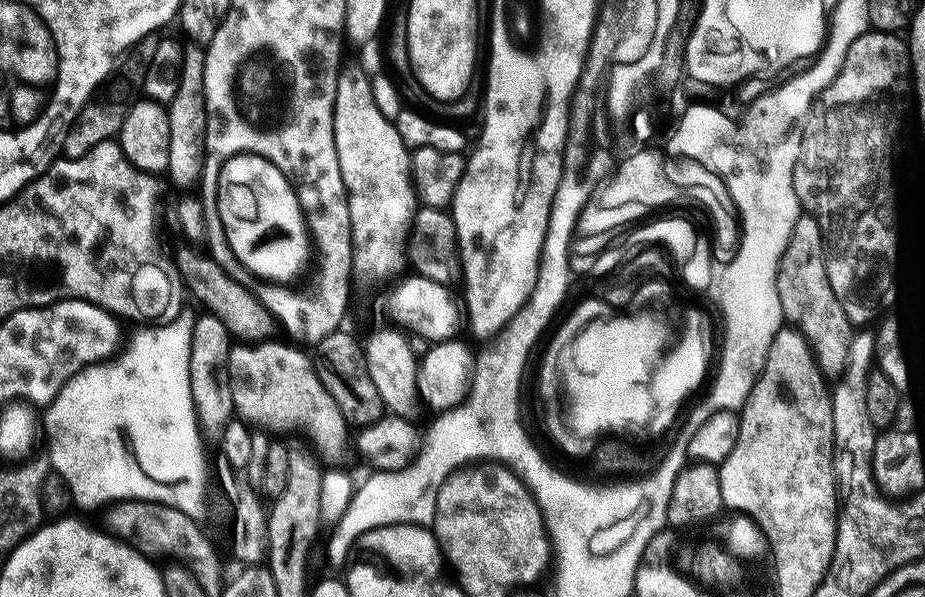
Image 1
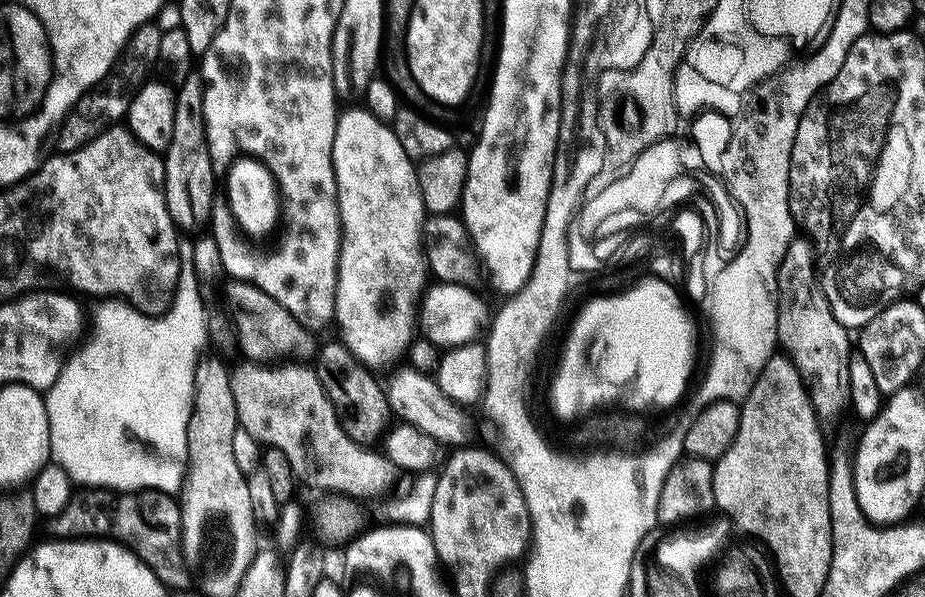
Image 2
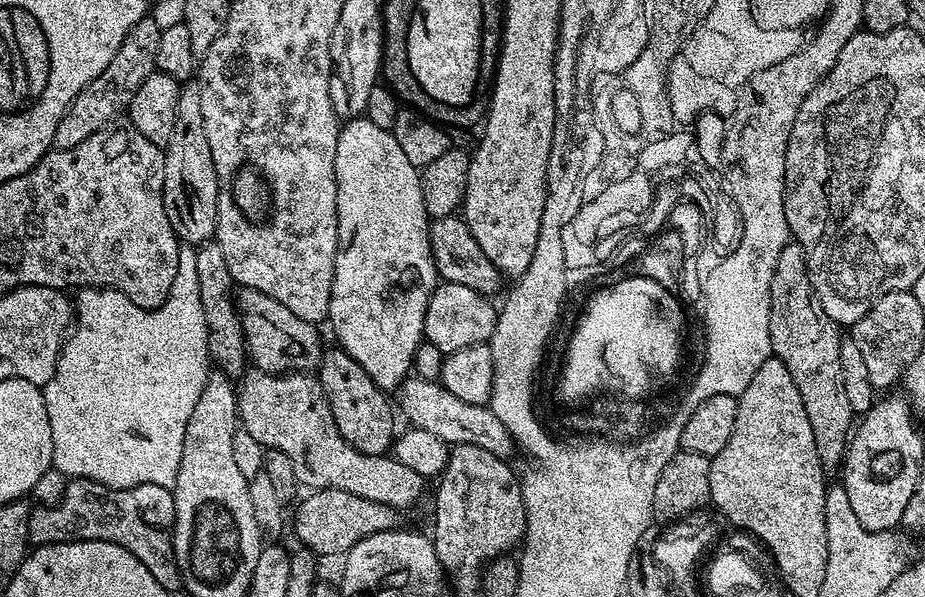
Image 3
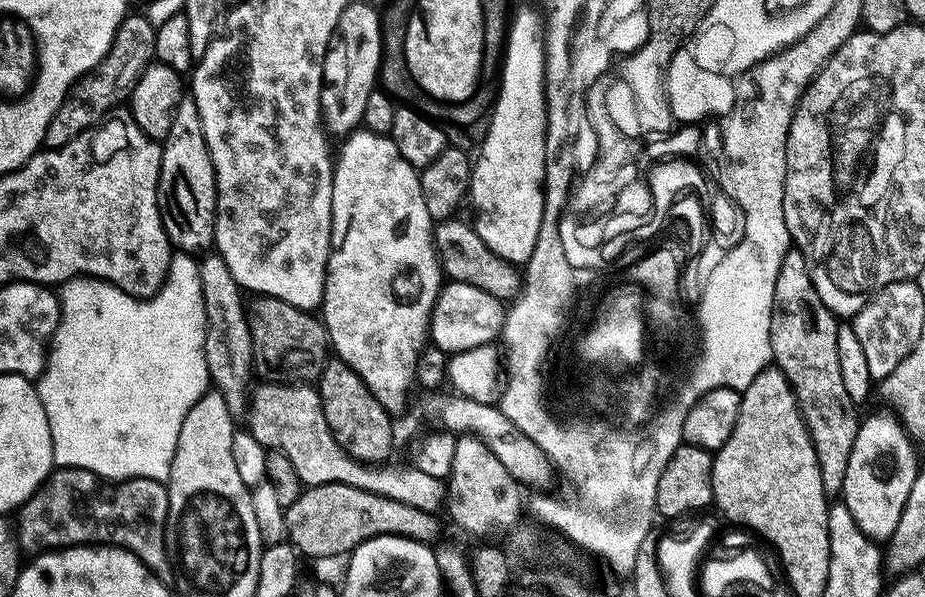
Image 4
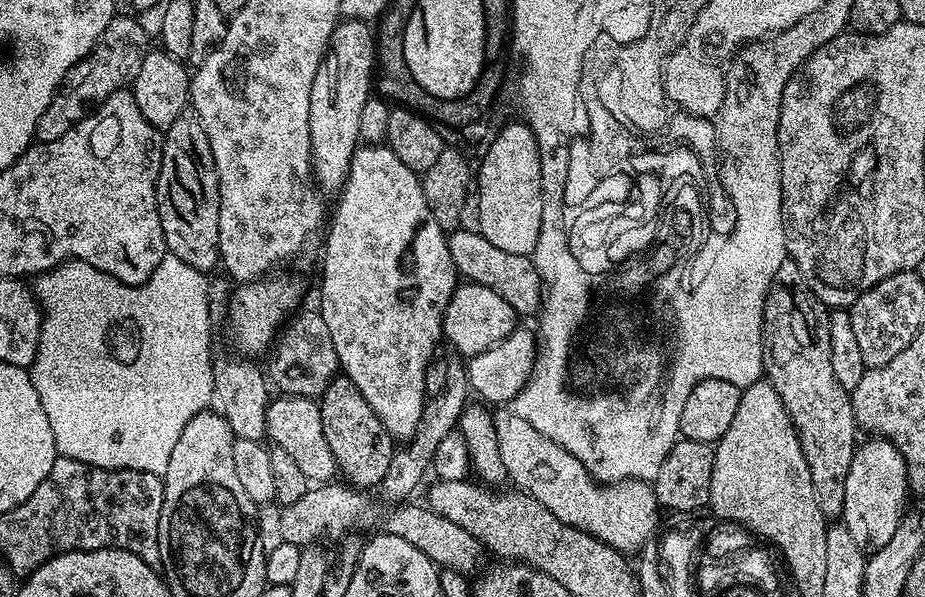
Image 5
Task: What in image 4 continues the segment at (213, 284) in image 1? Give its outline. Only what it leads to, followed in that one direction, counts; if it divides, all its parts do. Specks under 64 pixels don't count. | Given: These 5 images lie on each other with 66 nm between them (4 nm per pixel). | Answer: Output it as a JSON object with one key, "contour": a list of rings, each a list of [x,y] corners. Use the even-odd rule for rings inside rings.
{"contour":[[[257,295],[247,305],[248,328],[252,332],[252,362],[257,377],[282,384],[311,385],[319,381],[330,359],[328,332],[323,319],[303,312],[273,296]]]}

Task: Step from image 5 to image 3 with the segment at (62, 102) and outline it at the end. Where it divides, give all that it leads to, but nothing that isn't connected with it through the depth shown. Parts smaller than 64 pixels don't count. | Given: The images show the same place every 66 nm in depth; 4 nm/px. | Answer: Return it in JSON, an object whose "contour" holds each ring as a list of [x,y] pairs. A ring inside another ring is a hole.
{"contour":[[[145,14],[138,23],[133,24],[124,35],[122,46],[118,46],[114,58],[110,58],[110,66],[106,66],[106,70],[102,70],[98,78],[91,80],[62,114],[52,139],[57,149],[73,148],[78,146],[78,142],[86,142],[90,134],[104,131],[115,121],[112,119],[119,112],[121,115],[127,109],[140,83],[152,72],[157,71],[156,55],[158,54],[160,30],[158,22],[154,22],[148,14]]]}

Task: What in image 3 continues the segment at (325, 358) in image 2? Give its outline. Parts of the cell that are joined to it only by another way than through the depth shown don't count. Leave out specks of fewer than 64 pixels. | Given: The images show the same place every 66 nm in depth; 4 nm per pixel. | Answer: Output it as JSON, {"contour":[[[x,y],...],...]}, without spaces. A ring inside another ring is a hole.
{"contour":[[[332,346],[320,362],[318,369],[320,388],[328,400],[334,426],[345,439],[364,455],[383,456],[393,447],[392,408],[388,405],[385,391],[381,389],[368,374],[350,358],[343,348]]]}

